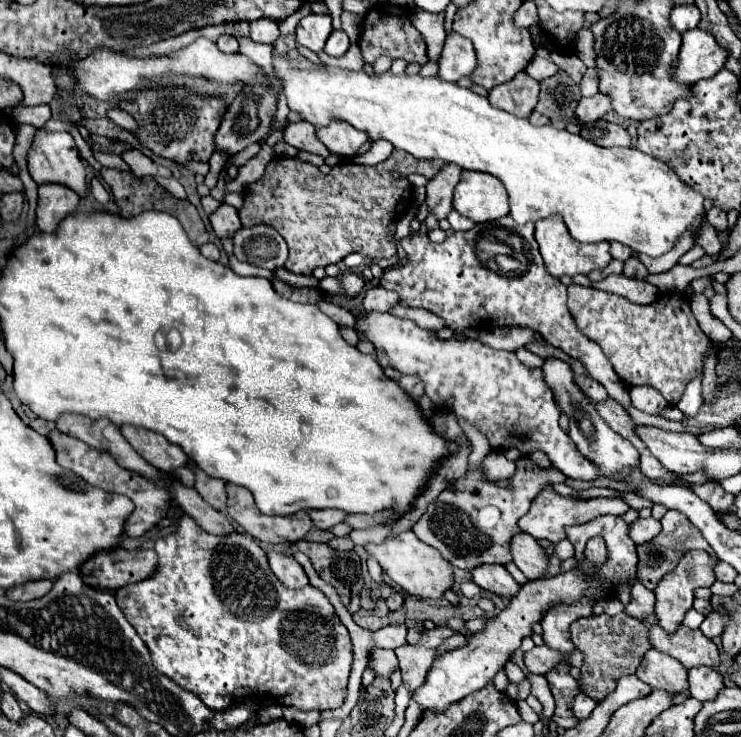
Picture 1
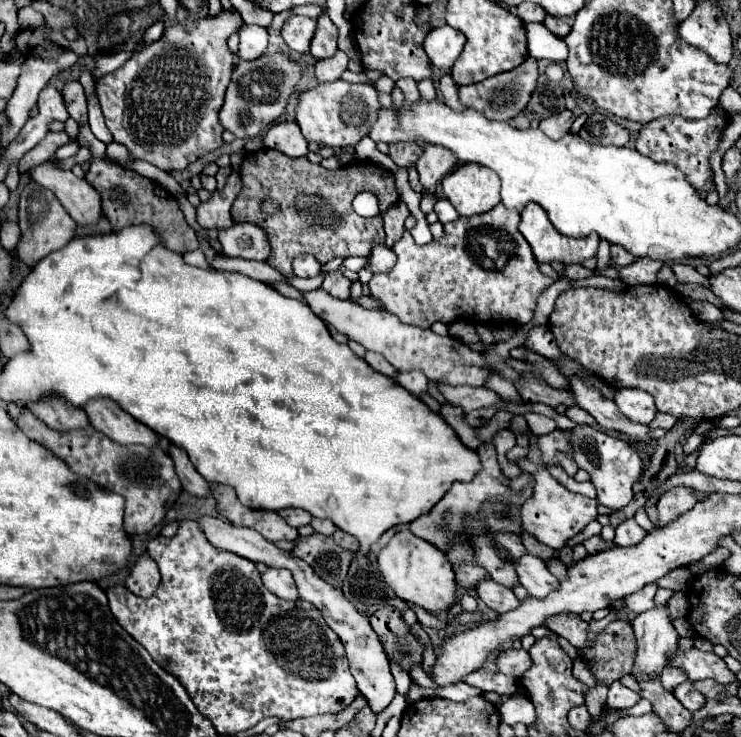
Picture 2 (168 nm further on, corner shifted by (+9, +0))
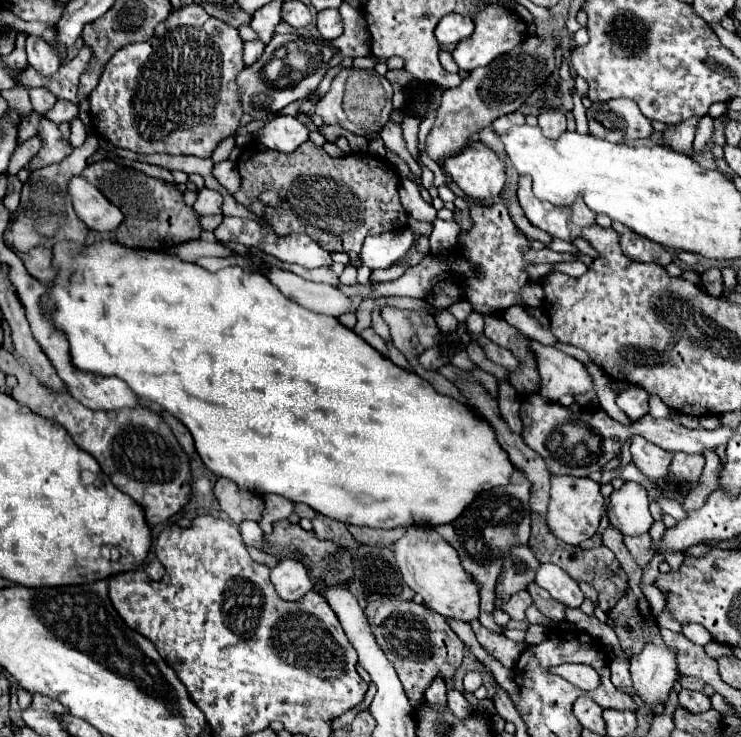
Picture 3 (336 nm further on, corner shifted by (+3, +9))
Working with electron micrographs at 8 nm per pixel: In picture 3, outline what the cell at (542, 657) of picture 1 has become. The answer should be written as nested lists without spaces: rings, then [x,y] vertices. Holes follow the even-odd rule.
[[[477,620],[471,622],[473,626],[473,632],[479,640],[479,644],[493,656],[497,658],[505,668],[513,668],[519,660],[519,650],[517,650],[517,644],[513,640],[509,640],[507,636],[501,636],[501,634],[495,634],[495,632],[489,632],[487,628],[483,628]]]

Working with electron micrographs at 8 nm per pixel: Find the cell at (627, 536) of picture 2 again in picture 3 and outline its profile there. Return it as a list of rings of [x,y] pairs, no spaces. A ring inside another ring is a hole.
[[[649,534],[627,536],[625,546],[631,552],[631,556],[639,568],[645,568],[649,564],[649,560],[651,560],[651,536]]]

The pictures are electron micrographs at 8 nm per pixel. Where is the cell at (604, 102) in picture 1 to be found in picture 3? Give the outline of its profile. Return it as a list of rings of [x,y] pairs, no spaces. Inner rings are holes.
[[[543,112],[539,114],[539,128],[543,132],[543,136],[557,140],[563,132],[565,132],[565,114],[561,112]]]

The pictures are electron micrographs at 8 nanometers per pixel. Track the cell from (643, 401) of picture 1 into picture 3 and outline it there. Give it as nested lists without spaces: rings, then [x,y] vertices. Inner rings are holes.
[[[629,388],[619,392],[617,396],[617,406],[631,418],[637,420],[643,414],[649,412],[649,394],[643,388]]]

